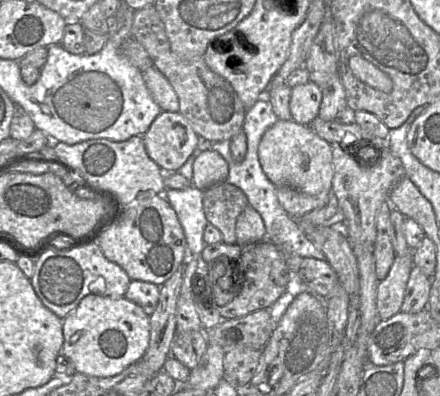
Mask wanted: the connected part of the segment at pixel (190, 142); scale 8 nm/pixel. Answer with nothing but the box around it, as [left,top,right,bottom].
[143,111,197,173]

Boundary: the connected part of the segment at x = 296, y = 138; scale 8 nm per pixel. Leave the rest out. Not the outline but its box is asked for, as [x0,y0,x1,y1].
[258,119,331,195]

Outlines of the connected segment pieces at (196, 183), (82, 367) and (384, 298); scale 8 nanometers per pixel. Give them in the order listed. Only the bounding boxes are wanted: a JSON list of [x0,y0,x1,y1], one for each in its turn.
[[192,149,228,190],[61,294,149,377],[376,250,413,321]]

